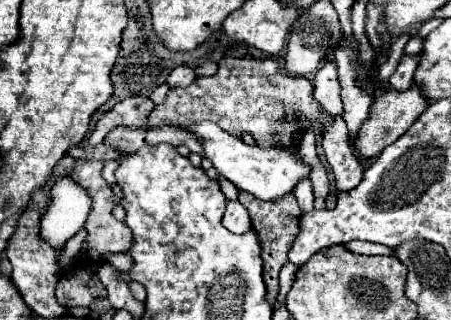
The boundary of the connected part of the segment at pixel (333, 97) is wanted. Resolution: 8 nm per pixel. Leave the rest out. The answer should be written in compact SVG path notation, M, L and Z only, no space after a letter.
M326 62L314 78L314 98L320 104L320 110L328 116L342 116L342 96L340 96L340 82L336 74L336 66L332 62Z

